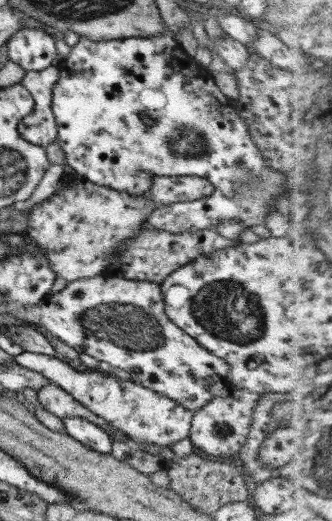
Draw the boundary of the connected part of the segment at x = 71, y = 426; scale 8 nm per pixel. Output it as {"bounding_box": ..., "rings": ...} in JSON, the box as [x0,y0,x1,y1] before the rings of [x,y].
{"bounding_box":[62,417,112,454],"rings":[[[69,417],[62,419],[64,432],[71,438],[83,443],[86,447],[101,454],[111,454],[112,440],[102,428],[95,423],[89,422],[81,417]]]}

